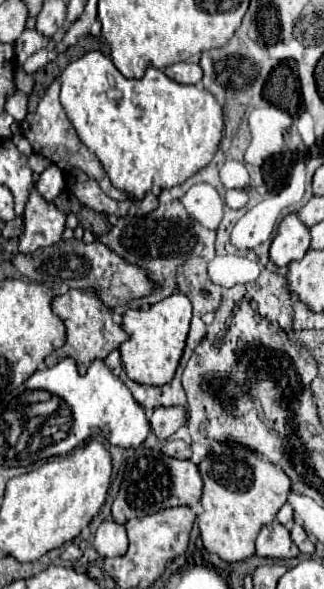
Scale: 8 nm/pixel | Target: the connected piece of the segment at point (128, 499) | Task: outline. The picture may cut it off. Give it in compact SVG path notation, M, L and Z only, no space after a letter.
M142 445L128 451L124 481L112 505L112 519L116 523L126 523L130 519L146 517L176 505L194 507L200 501L200 495L202 495L202 479L198 467L192 461L172 459L156 449Z

